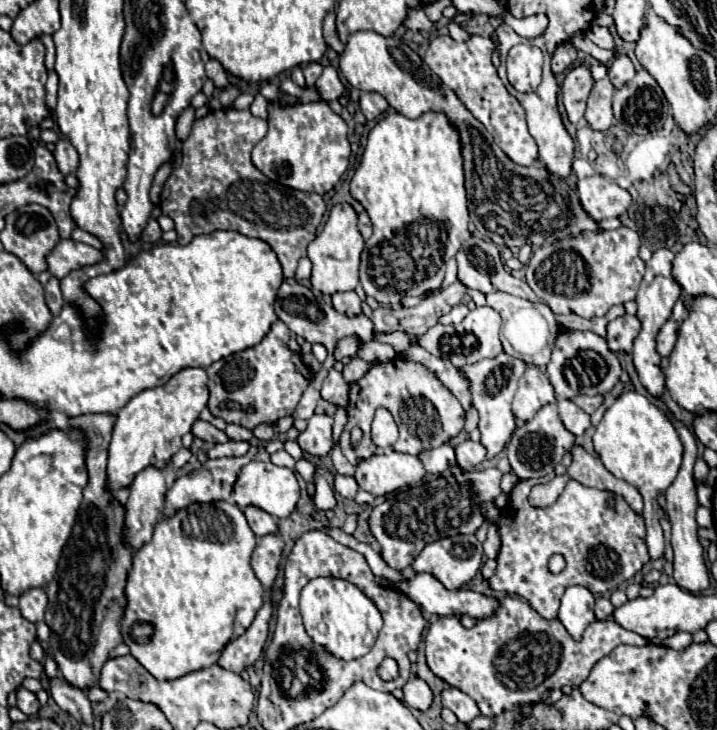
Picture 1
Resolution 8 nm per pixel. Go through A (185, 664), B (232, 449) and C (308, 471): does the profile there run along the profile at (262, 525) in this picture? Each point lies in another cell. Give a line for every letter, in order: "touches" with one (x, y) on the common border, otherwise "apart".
A: touches (247, 523)
B: apart
C: apart

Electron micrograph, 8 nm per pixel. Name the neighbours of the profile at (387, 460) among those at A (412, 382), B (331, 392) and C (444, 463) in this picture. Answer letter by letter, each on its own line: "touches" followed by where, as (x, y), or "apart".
A: touches (403, 452)
B: apart
C: touches (421, 462)

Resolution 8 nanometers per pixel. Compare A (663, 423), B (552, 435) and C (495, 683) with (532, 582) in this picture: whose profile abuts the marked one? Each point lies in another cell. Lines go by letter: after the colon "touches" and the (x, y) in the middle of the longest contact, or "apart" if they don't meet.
A: touches (645, 535)
B: touches (532, 478)
C: touches (531, 606)

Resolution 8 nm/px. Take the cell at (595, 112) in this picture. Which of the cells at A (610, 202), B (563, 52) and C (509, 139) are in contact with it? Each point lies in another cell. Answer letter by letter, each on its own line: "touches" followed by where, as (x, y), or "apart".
A: apart
B: apart
C: apart

